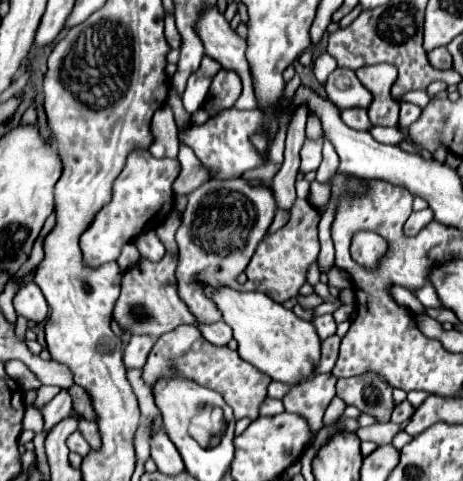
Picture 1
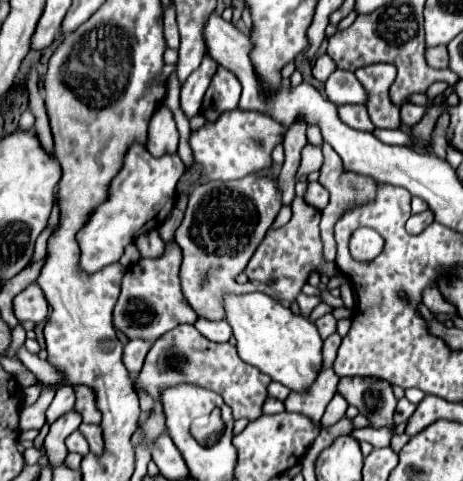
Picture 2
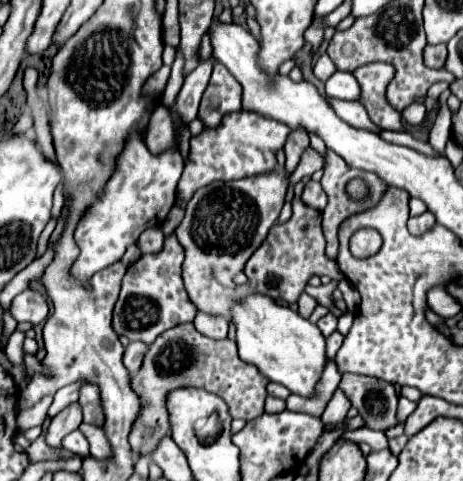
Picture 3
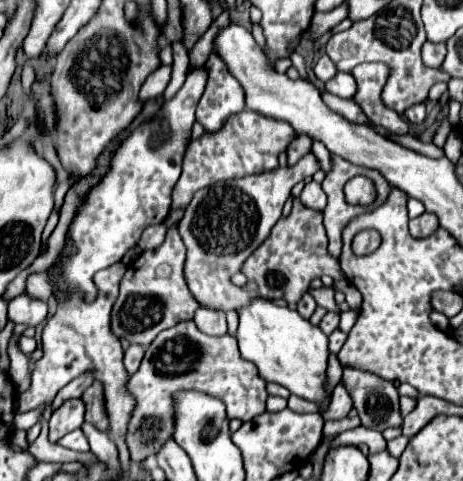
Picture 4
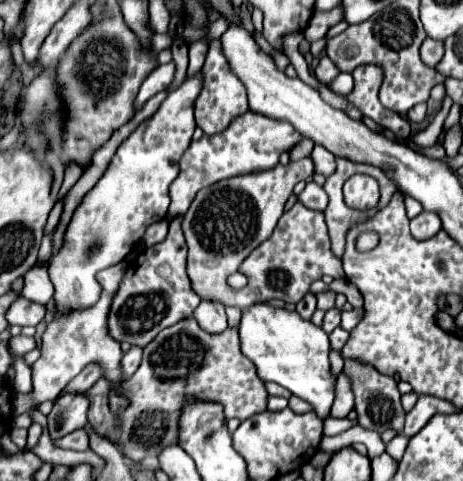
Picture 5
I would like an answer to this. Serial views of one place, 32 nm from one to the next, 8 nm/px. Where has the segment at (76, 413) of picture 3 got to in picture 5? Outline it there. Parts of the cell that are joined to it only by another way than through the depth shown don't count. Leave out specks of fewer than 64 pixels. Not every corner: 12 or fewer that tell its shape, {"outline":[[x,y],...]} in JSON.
{"outline":[[62,396],[48,416],[56,440],[86,426],[88,398]]}

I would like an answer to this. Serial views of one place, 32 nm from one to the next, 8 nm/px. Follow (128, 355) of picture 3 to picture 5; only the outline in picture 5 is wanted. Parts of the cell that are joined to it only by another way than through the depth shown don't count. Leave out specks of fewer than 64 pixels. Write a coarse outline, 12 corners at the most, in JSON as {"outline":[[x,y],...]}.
{"outline":[[136,346],[122,358],[124,378],[140,366],[142,348]]}

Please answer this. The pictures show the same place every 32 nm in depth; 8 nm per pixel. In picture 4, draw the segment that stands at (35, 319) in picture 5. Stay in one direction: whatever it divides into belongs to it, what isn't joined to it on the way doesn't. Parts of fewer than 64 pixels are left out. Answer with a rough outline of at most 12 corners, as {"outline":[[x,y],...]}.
{"outline":[[16,296],[8,318],[16,324],[38,326],[48,314],[46,302]]}

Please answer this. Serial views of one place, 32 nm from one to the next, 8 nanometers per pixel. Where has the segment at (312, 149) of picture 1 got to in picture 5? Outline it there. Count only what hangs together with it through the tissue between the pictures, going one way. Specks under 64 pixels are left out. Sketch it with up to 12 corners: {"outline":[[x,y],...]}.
{"outline":[[312,158],[202,188],[182,228],[200,300],[270,238]]}

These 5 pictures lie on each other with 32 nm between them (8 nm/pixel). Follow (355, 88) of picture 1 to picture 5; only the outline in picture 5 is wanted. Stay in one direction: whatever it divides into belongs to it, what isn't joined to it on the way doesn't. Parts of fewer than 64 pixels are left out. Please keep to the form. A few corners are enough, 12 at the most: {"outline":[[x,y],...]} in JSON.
{"outline":[[340,72],[328,88],[348,96],[354,86],[352,74]]}

